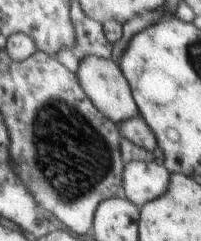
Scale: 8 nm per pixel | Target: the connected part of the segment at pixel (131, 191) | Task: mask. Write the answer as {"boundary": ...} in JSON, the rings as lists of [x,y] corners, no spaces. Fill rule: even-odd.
{"boundary":[[[136,160],[124,165],[122,190],[136,207],[159,198],[170,186],[170,172],[156,162]]]}

